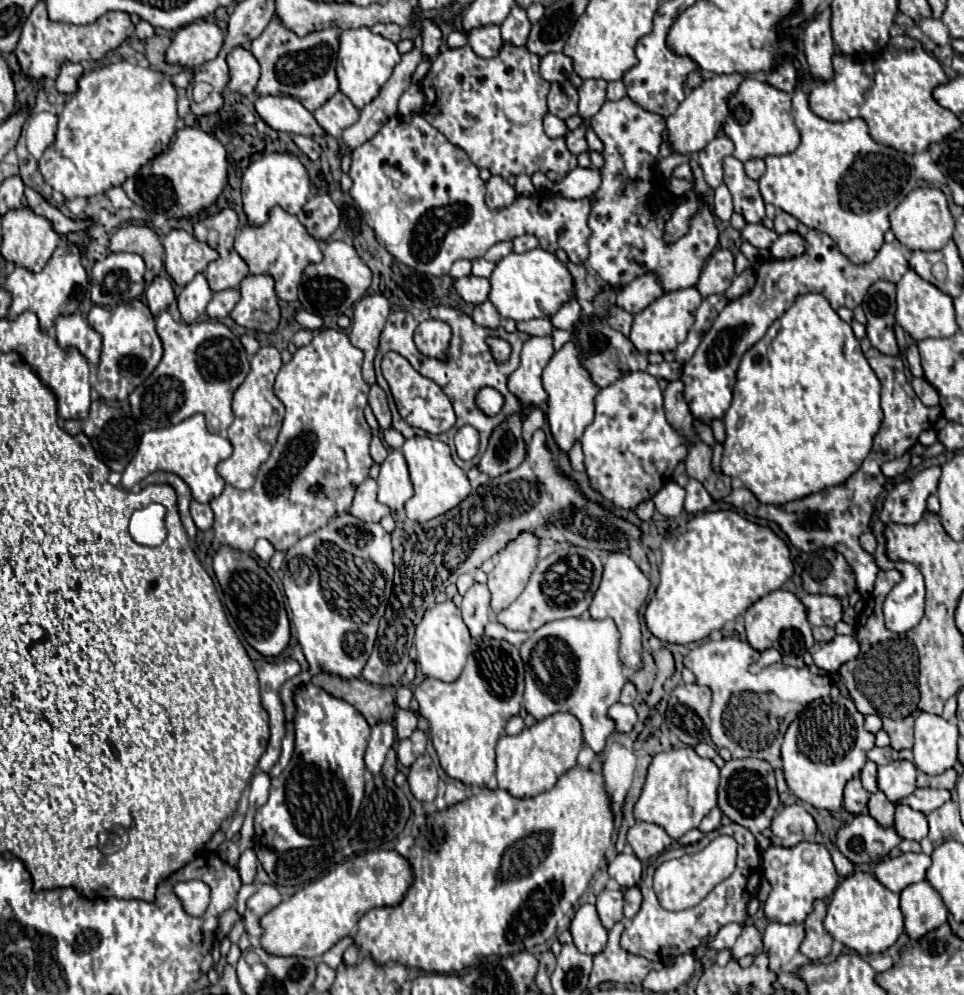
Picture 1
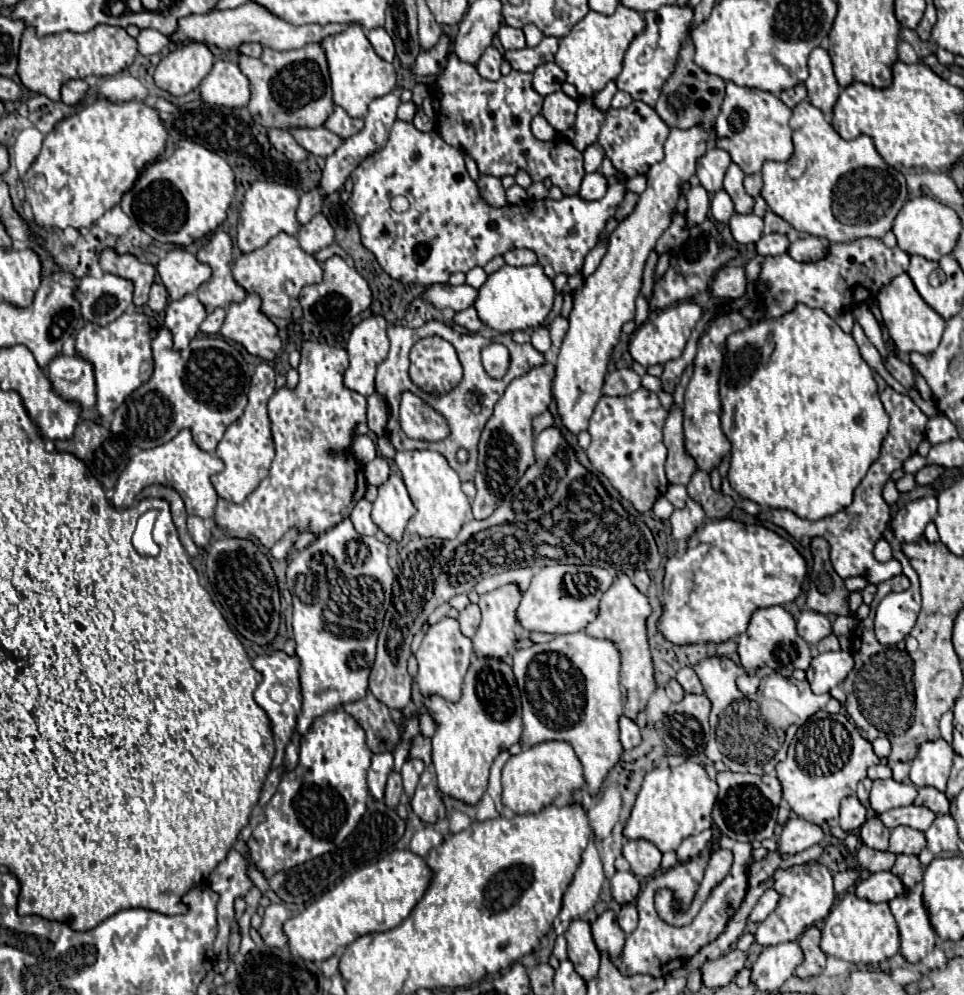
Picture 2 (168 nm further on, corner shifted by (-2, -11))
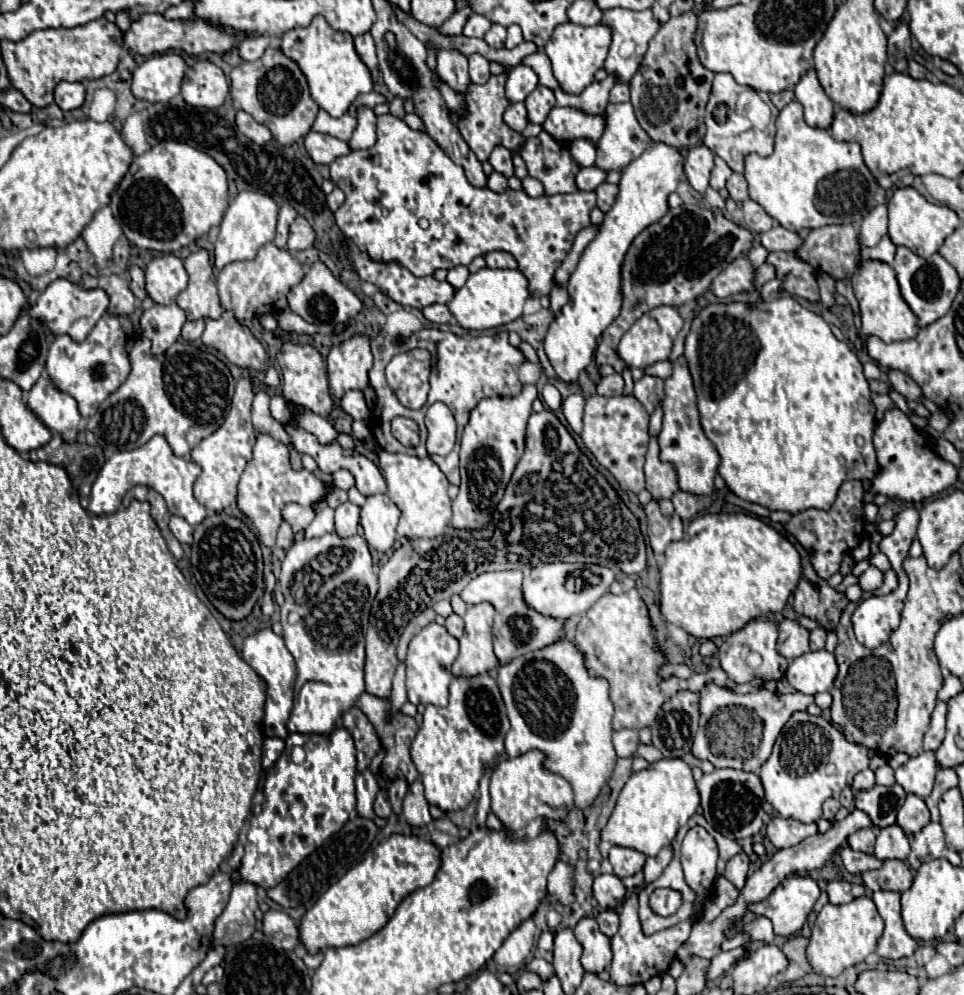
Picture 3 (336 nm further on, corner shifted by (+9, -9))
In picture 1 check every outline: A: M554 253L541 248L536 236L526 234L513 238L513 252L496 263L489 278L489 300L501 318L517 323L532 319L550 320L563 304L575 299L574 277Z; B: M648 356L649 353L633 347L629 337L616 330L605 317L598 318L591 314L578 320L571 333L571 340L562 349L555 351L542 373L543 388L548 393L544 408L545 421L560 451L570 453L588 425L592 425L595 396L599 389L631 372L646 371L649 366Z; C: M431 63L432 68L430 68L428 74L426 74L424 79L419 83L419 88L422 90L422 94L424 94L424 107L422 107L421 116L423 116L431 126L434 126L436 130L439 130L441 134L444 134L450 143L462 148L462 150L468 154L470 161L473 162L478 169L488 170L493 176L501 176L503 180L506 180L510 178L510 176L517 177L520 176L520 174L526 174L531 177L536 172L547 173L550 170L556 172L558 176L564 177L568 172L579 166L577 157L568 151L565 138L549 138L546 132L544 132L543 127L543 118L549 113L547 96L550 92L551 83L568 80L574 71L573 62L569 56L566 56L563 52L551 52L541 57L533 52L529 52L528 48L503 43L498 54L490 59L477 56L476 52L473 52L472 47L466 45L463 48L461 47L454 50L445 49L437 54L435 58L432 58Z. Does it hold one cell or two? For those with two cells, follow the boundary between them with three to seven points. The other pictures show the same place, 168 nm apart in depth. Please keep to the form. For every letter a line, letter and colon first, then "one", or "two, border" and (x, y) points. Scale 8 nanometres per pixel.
A: two, border (539, 247), (534, 247), (521, 253), (513, 251)
B: two, border (571, 339), (577, 348), (578, 361), (598, 389)
C: two, border (541, 57), (538, 68), (539, 73), (551, 82)

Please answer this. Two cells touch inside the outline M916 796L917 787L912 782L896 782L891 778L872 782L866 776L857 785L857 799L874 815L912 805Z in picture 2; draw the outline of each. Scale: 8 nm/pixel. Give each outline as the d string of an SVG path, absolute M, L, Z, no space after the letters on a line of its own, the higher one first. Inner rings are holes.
M868 776L860 780L860 782L857 785L857 799L860 800L860 803L864 805L864 808L866 808L869 814L872 813L869 802L869 793L871 791L872 785L872 779L869 779Z
M894 779L875 780L869 793L872 813L884 813L889 809L914 804L917 787L912 782L896 782Z

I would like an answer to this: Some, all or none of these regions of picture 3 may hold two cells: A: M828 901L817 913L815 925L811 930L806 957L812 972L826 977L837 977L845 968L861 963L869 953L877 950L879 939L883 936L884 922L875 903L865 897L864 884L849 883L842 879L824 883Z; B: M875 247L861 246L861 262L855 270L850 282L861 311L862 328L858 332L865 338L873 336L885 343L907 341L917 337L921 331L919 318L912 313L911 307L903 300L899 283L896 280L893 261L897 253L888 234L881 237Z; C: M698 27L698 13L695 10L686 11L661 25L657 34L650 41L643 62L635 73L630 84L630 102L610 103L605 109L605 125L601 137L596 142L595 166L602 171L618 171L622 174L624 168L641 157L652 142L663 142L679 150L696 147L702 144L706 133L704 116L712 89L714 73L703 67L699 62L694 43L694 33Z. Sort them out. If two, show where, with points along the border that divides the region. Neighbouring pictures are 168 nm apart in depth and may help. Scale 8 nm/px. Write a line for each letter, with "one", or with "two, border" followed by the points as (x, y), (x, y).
A: two, border (864, 896), (838, 904), (829, 902)
B: two, border (861, 260), (875, 259), (886, 262), (891, 266)
C: two, border (630, 101), (636, 120), (652, 141)

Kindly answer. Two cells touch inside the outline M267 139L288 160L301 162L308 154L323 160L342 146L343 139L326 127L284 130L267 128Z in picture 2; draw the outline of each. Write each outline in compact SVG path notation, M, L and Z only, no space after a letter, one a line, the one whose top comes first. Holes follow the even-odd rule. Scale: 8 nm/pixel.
M324 126L314 129L291 129L289 133L298 142L298 145L306 149L308 154L317 156L318 160L323 160L332 155L336 149L342 146L343 142L339 135L335 135Z
M267 128L267 139L270 144L273 144L274 148L278 152L283 153L288 160L294 162L301 162L306 159L308 153L306 149L298 145L289 130L279 128Z

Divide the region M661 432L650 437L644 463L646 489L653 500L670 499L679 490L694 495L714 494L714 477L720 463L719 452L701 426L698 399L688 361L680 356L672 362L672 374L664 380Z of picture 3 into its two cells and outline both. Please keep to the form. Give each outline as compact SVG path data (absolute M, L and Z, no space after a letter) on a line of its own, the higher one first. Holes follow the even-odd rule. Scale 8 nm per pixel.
M685 356L672 362L672 374L664 381L664 398L661 404L664 415L662 429L658 434L659 458L675 466L680 490L694 495L714 494L713 479L718 472L720 456L715 445L703 432L695 386Z
M658 436L650 437L648 451L644 463L646 489L653 500L670 499L680 490L678 474L673 463L659 458L660 448Z

